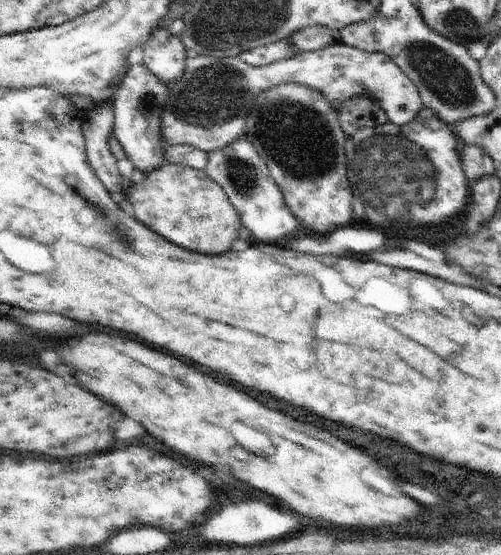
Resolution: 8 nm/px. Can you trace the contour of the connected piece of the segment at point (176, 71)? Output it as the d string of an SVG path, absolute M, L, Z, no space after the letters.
M160 27L153 30L141 47L143 63L166 86L184 72L185 60L190 56L180 37Z

